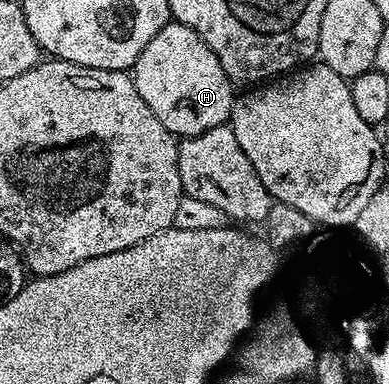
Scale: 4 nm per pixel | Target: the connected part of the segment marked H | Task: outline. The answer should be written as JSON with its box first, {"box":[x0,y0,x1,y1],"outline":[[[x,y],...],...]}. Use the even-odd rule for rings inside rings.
{"box":[133,21,233,137],"outline":[[[168,21],[159,30],[157,37],[153,37],[149,45],[145,45],[141,57],[137,57],[133,78],[137,93],[141,93],[141,101],[145,101],[149,109],[153,109],[157,121],[161,121],[161,125],[165,125],[165,129],[176,137],[200,135],[214,127],[224,126],[231,118],[233,84],[225,69],[221,69],[221,61],[217,61],[213,49],[209,49],[209,45],[205,45],[205,41],[201,41],[201,37],[197,37],[197,33],[185,25]]]}

